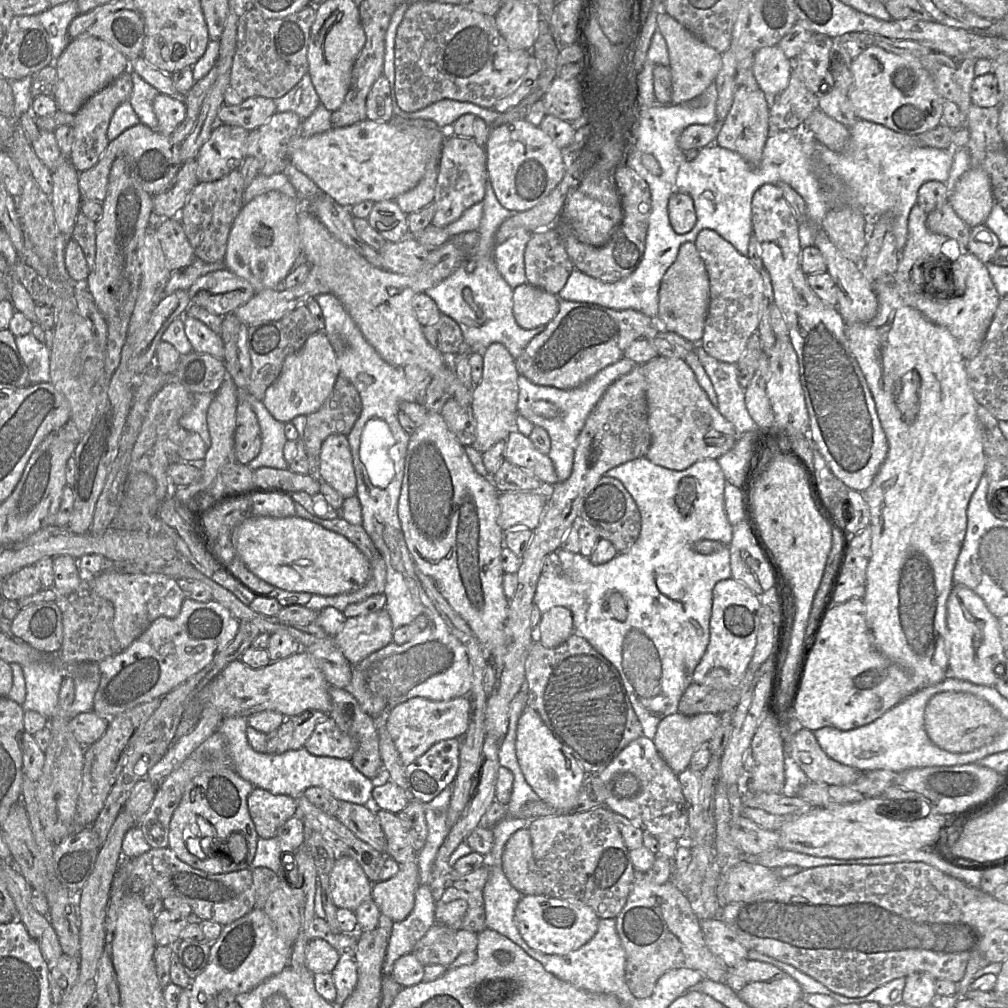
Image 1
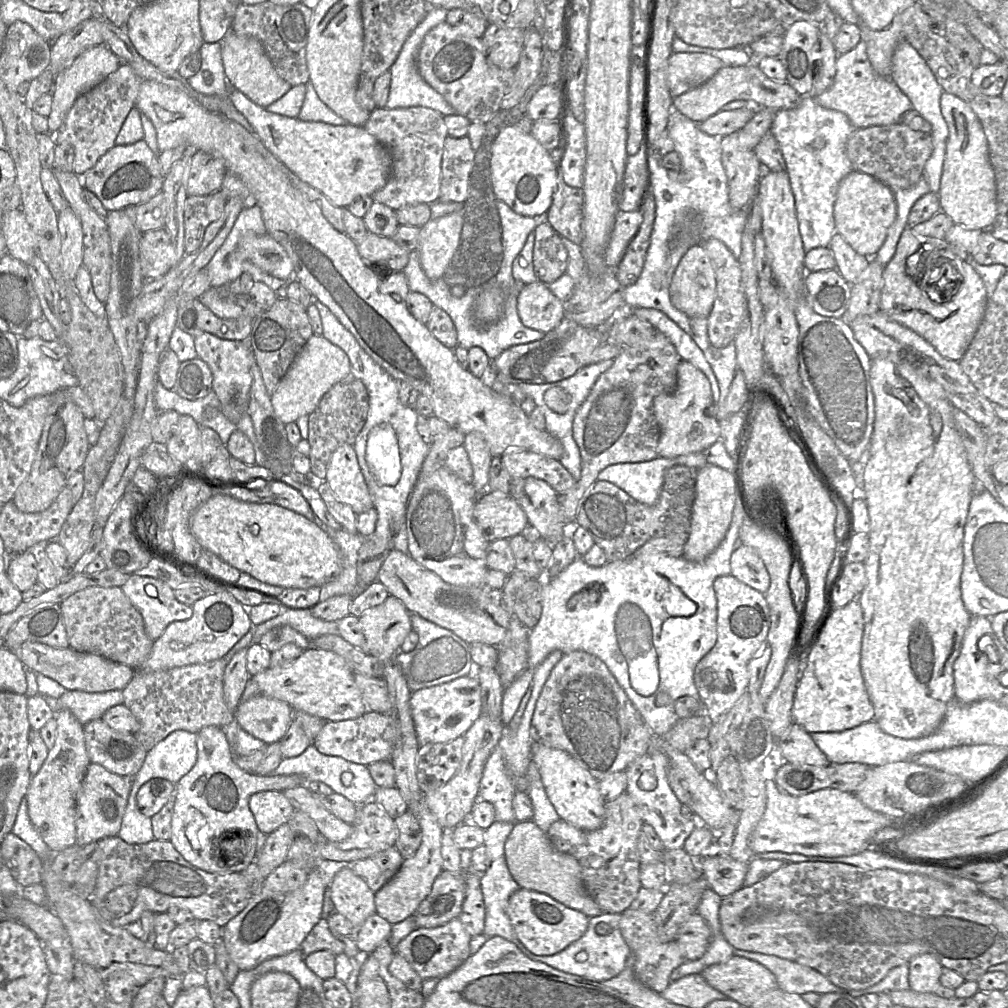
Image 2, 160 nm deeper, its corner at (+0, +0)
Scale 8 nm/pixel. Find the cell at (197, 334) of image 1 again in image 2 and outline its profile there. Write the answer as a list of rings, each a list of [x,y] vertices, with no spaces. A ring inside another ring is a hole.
[[[202,333],[194,337],[194,343],[198,357],[211,370],[212,390],[220,401],[221,412],[230,422],[237,424],[243,415],[248,413],[250,389],[253,381],[251,369],[256,363],[249,338],[246,341],[226,340],[210,333]]]

